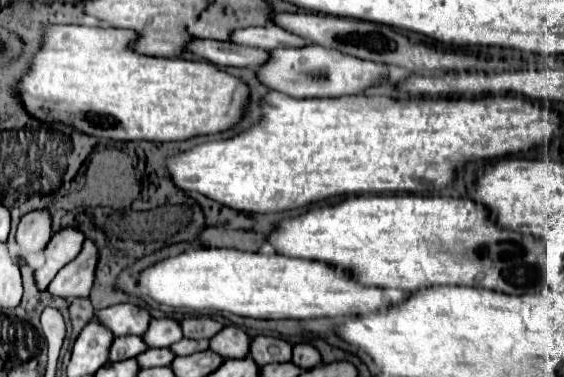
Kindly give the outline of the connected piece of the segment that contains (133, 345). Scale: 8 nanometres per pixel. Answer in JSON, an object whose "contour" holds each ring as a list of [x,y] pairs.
{"contour":[[[129,335],[129,337],[117,337],[111,345],[111,355],[109,361],[125,361],[131,357],[137,357],[139,353],[143,353],[147,349],[143,337],[137,335]]]}

